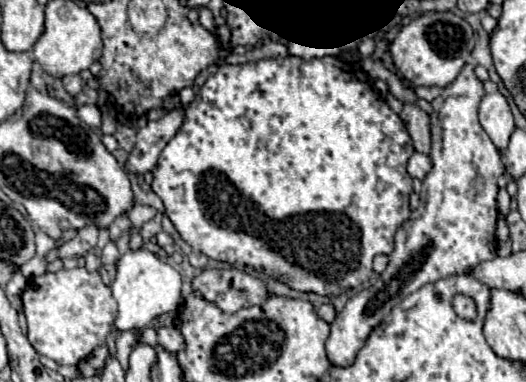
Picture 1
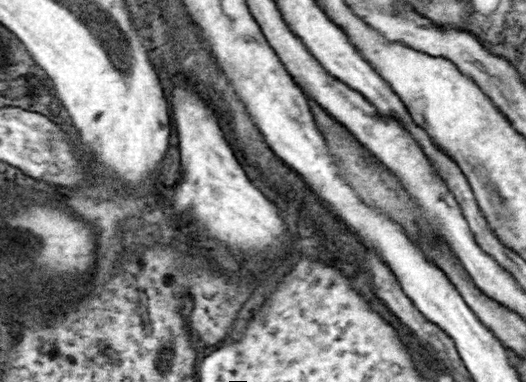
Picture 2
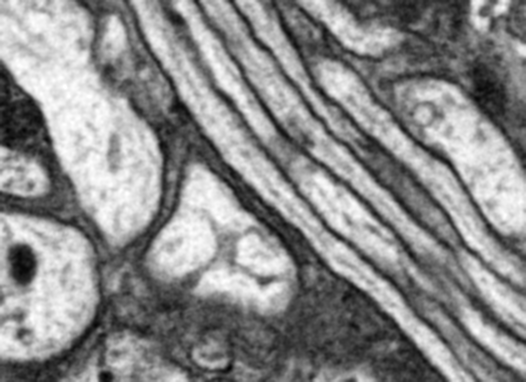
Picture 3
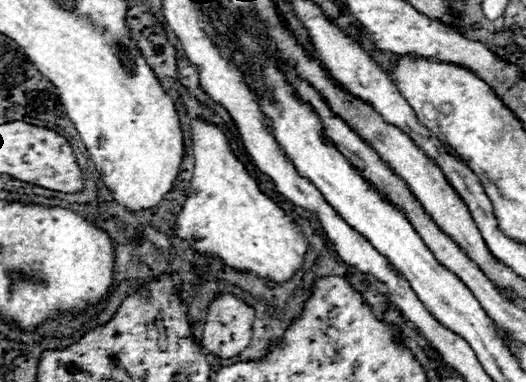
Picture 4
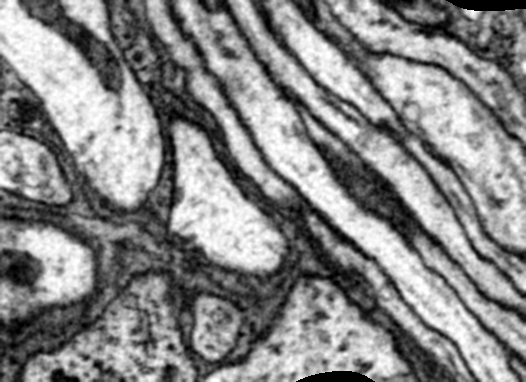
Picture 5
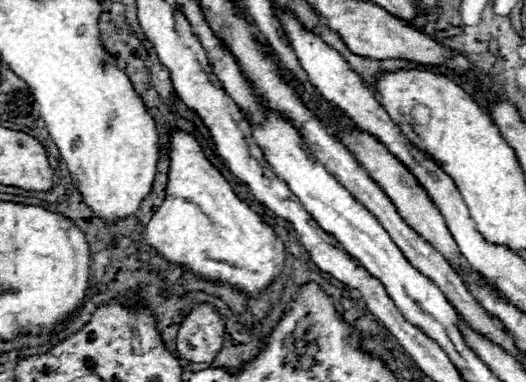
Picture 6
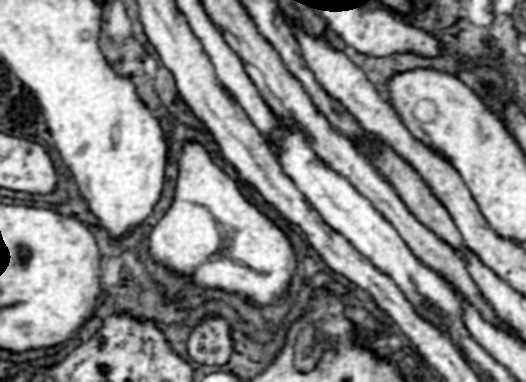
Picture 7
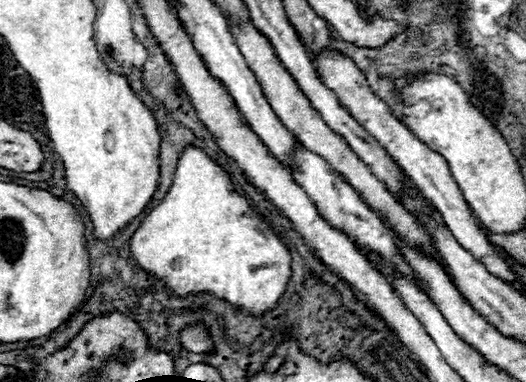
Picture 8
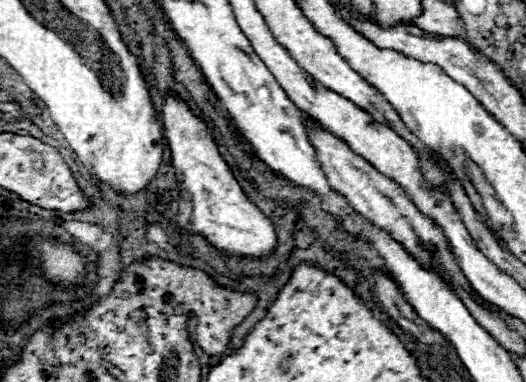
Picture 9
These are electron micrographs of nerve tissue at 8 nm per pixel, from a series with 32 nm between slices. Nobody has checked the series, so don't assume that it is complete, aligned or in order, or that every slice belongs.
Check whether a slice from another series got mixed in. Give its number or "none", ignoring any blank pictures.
1

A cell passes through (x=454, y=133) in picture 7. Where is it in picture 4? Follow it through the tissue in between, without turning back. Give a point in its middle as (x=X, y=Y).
(x=485, y=134)

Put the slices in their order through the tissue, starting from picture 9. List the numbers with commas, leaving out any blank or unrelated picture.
9, 2, 5, 4, 6, 7, 3, 8

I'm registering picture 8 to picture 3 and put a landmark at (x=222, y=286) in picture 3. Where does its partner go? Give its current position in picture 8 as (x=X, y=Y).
(x=211, y=270)

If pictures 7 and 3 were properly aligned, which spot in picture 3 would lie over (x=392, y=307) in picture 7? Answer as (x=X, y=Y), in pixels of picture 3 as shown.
(x=393, y=311)

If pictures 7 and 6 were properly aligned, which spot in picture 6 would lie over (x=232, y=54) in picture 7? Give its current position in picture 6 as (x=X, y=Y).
(x=228, y=53)

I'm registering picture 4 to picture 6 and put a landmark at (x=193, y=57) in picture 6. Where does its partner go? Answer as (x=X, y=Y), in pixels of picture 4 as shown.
(x=218, y=53)

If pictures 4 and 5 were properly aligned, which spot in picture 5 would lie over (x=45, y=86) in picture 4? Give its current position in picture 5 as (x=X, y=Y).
(x=26, y=95)

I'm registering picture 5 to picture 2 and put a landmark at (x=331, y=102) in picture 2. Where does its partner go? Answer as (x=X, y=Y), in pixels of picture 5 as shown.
(x=323, y=113)

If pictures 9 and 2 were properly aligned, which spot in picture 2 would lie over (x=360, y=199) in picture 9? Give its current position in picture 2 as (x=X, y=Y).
(x=364, y=190)

